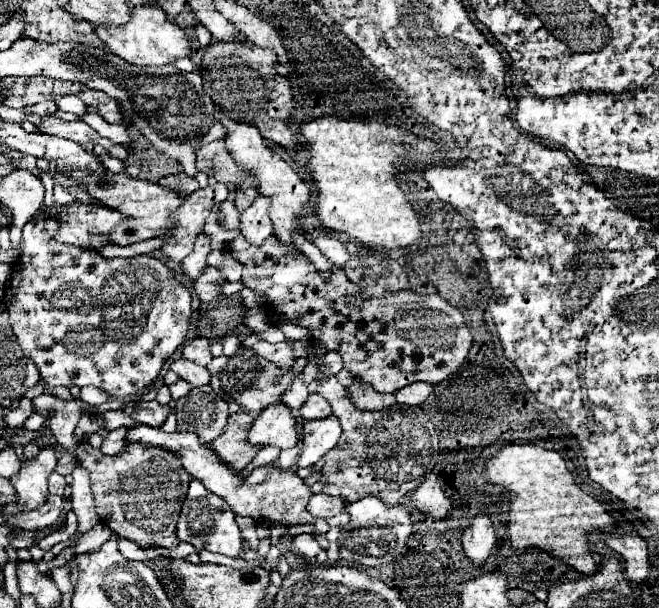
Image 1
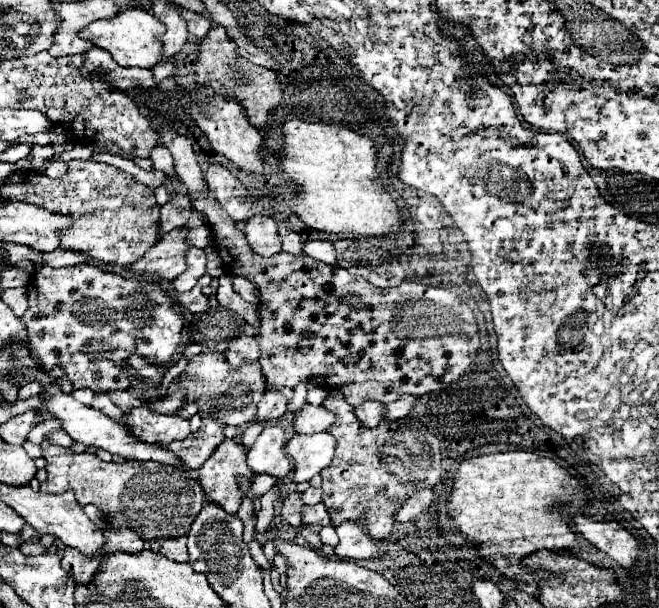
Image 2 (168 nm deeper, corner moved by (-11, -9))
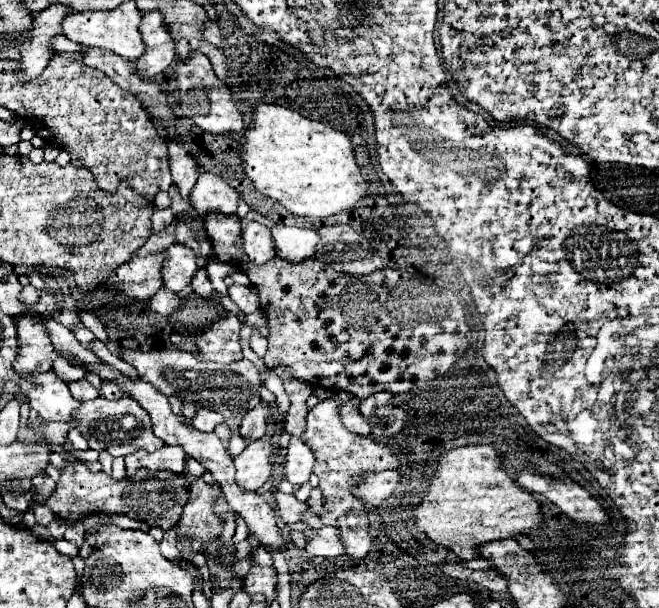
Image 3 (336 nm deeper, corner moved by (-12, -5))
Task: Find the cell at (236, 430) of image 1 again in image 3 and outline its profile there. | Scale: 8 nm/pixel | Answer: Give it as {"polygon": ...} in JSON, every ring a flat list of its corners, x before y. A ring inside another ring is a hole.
{"polygon":[[198,477,190,487,190,501,184,507,184,513,180,517,180,523,176,525,178,537,192,537,194,551,202,551,202,545,218,537,224,529,224,519,214,511,216,499,220,495,218,483,206,483,202,477]]}

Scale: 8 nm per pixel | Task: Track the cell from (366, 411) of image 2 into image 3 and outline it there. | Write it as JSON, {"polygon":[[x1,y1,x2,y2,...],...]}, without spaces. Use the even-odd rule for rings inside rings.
{"polygon":[[352,397,350,401,346,401,342,407,340,407,340,415,342,415,342,423,346,423,346,427,350,431,356,431,358,435,370,435,370,425,368,421,362,417,360,409,358,409,360,401,356,397]]}

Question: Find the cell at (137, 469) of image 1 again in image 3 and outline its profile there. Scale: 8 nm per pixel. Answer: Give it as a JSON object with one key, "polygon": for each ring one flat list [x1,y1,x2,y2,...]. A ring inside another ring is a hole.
{"polygon":[[66,461,60,469,60,479,56,483,56,491,46,501,52,513,58,519,68,519,68,515,86,515,86,513,122,513,130,519,138,519,148,523,150,527,158,527,164,533,178,525,184,505,188,503,190,489,186,487,186,477,172,471,146,471,138,469,134,477,114,479,104,471,90,471,82,461]]}

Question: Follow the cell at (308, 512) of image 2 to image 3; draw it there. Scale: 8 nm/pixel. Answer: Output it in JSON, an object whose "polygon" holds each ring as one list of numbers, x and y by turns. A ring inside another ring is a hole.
{"polygon":[[276,493,276,505,278,505,278,513,284,519,284,523,292,525,298,523,302,513,310,511,310,507,302,501,298,501,294,495,286,495,286,493]]}

